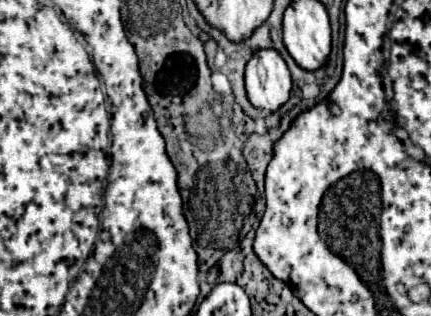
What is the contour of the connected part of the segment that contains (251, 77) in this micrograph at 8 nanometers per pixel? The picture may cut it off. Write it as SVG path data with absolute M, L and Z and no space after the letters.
M261 50L261 52L257 52L249 68L255 68L257 64L263 68L265 74L263 76L257 76L255 70L249 70L247 72L245 84L247 84L249 102L255 108L261 108L261 110L267 110L267 112L277 112L289 100L289 94L291 94L291 74L289 74L289 68L287 68L285 60L275 50Z

